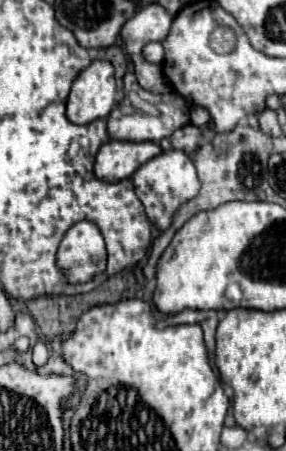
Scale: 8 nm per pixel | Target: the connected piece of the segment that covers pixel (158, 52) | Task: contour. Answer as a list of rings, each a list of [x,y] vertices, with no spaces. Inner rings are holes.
[[[150,43],[150,45],[146,45],[144,59],[148,63],[162,63],[164,61],[164,47],[162,47],[162,43]]]

